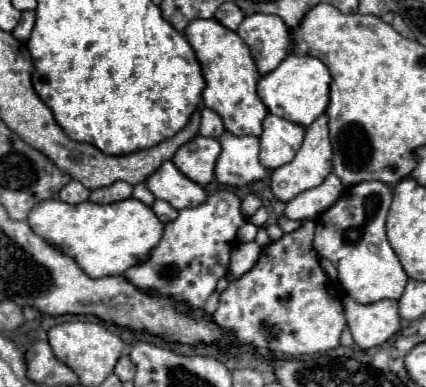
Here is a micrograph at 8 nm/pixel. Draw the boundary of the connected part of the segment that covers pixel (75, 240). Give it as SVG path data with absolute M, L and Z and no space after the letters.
M46 199L32 207L28 225L38 237L54 245L54 249L72 257L92 279L122 275L128 267L148 259L148 251L156 247L164 229L164 223L154 211L136 199L124 199L110 205L92 201L68 205L60 199Z

